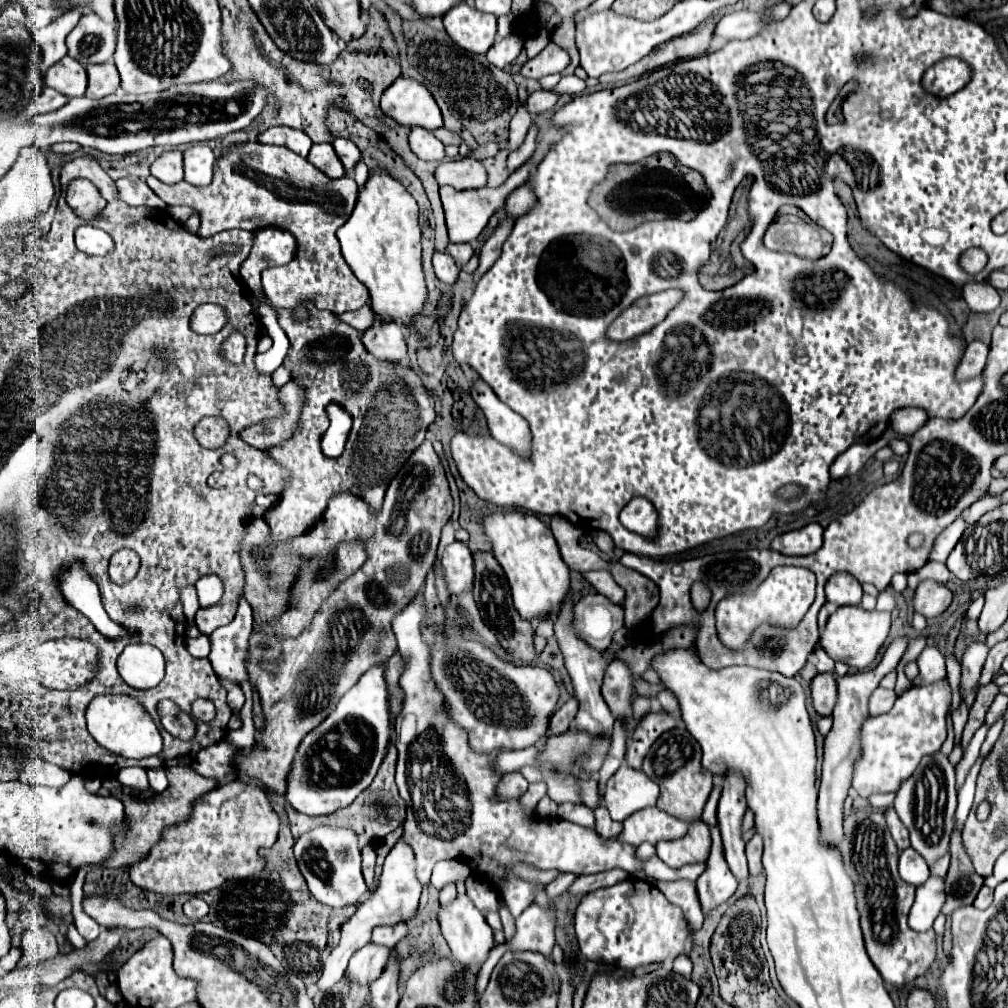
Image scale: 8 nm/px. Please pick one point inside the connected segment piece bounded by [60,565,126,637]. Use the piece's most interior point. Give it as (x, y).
(80, 591)

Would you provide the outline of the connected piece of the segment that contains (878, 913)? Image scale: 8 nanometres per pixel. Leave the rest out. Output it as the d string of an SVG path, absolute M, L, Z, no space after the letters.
M856 811L844 819L844 839L840 843L846 871L856 883L858 911L866 951L880 971L882 979L894 989L902 989L916 977L924 975L936 959L936 933L934 929L916 933L908 927L908 913L914 903L914 885L908 885L898 875L896 843L888 833L882 811Z

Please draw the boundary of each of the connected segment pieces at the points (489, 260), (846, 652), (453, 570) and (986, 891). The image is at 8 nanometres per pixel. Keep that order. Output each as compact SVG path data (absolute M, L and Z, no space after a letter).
M506 219L502 225L498 225L498 229L494 231L494 235L484 243L484 247L480 249L478 253L478 267L474 271L474 275L480 279L492 265L494 261L500 257L500 249L502 249L502 243L506 241L506 237L510 235L510 229L512 229L512 221Z
M838 607L826 625L826 631L820 637L822 649L834 659L842 661L854 669L866 669L878 655L878 649L886 641L890 631L890 613L888 611L866 611L862 607Z
M454 541L444 549L442 569L444 569L446 587L452 595L470 591L472 579L474 579L474 561L472 561L470 549L464 543Z
M984 885L984 887L980 889L976 901L974 901L974 907L976 907L976 909L986 909L990 903L992 903L992 889Z

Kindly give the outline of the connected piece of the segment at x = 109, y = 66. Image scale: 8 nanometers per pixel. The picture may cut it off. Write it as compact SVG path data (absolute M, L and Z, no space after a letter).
M102 63L102 65L88 65L88 89L86 97L100 99L110 93L114 93L120 87L120 75L114 63Z

